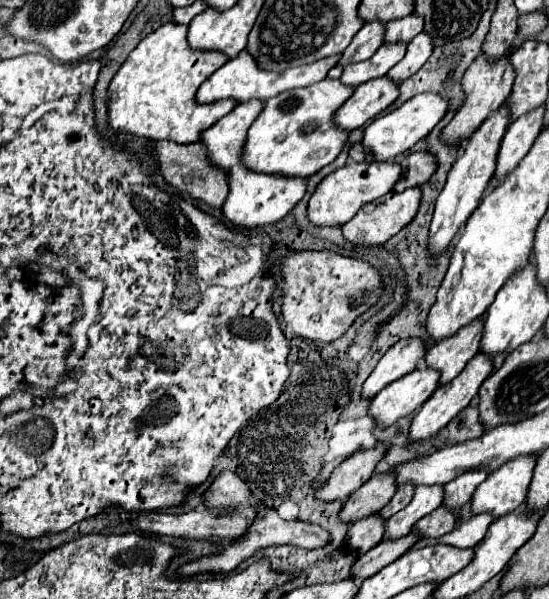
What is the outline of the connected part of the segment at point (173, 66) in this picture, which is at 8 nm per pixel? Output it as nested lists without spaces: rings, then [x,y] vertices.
[[[164,23],[154,33],[146,35],[138,47],[128,55],[128,59],[122,63],[114,79],[110,81],[110,87],[106,91],[106,107],[108,107],[108,125],[116,133],[134,133],[138,137],[146,139],[168,139],[174,143],[194,143],[198,141],[200,133],[214,125],[220,117],[230,113],[230,109],[236,107],[234,99],[224,99],[208,105],[198,105],[194,101],[194,95],[198,87],[204,83],[206,77],[210,77],[216,69],[220,69],[228,59],[226,55],[214,51],[192,51],[186,41],[186,25],[176,23]]]

